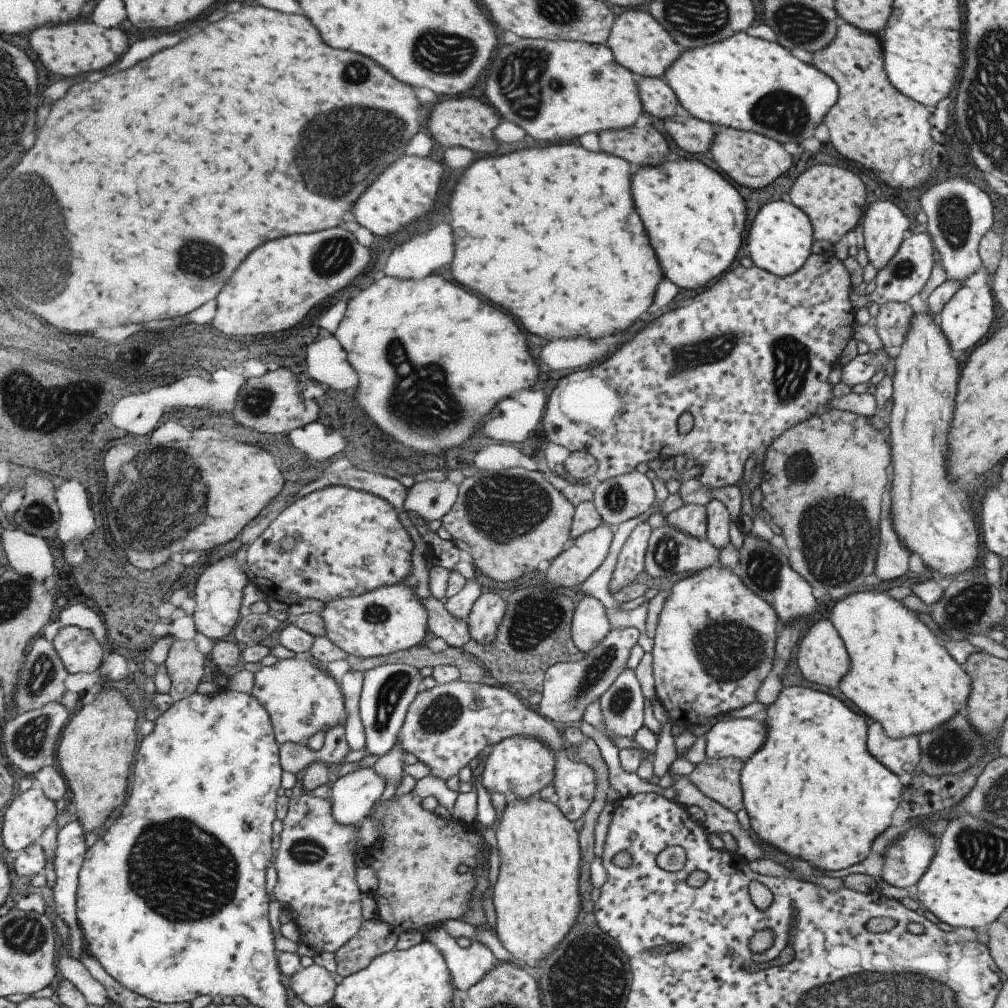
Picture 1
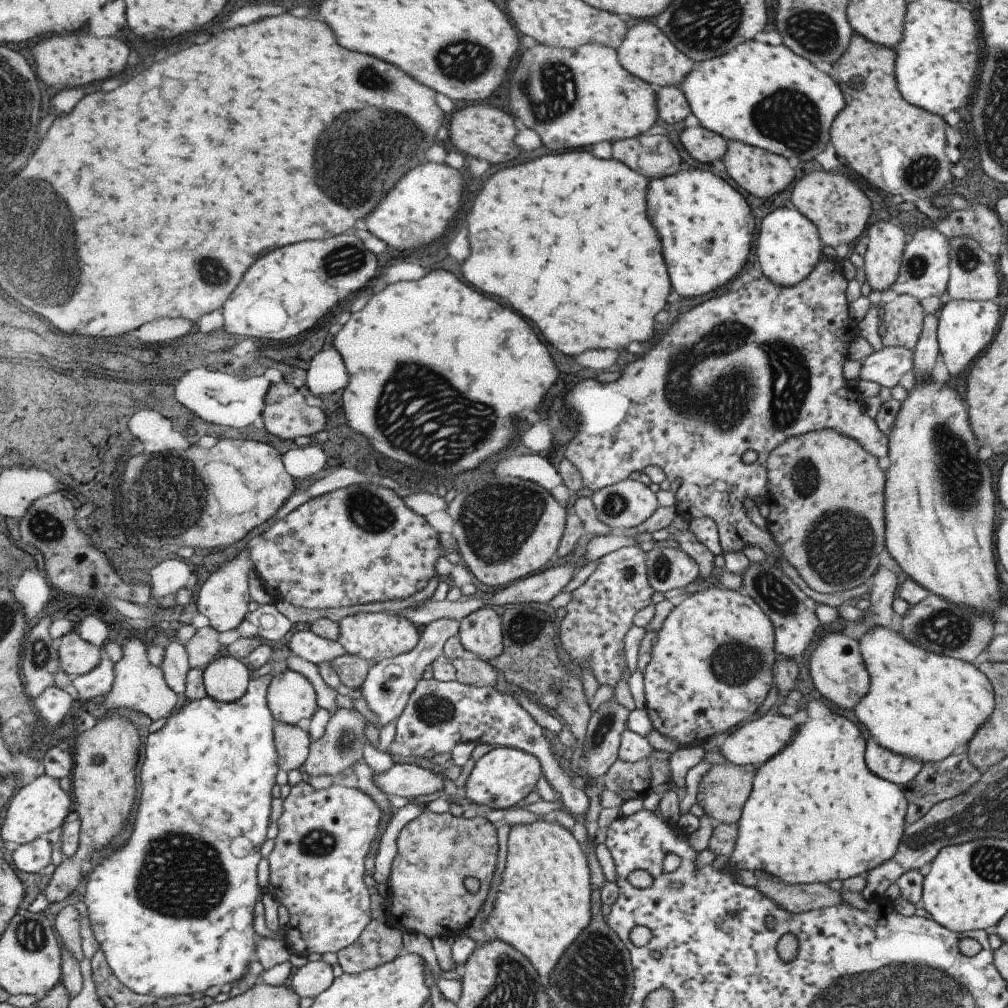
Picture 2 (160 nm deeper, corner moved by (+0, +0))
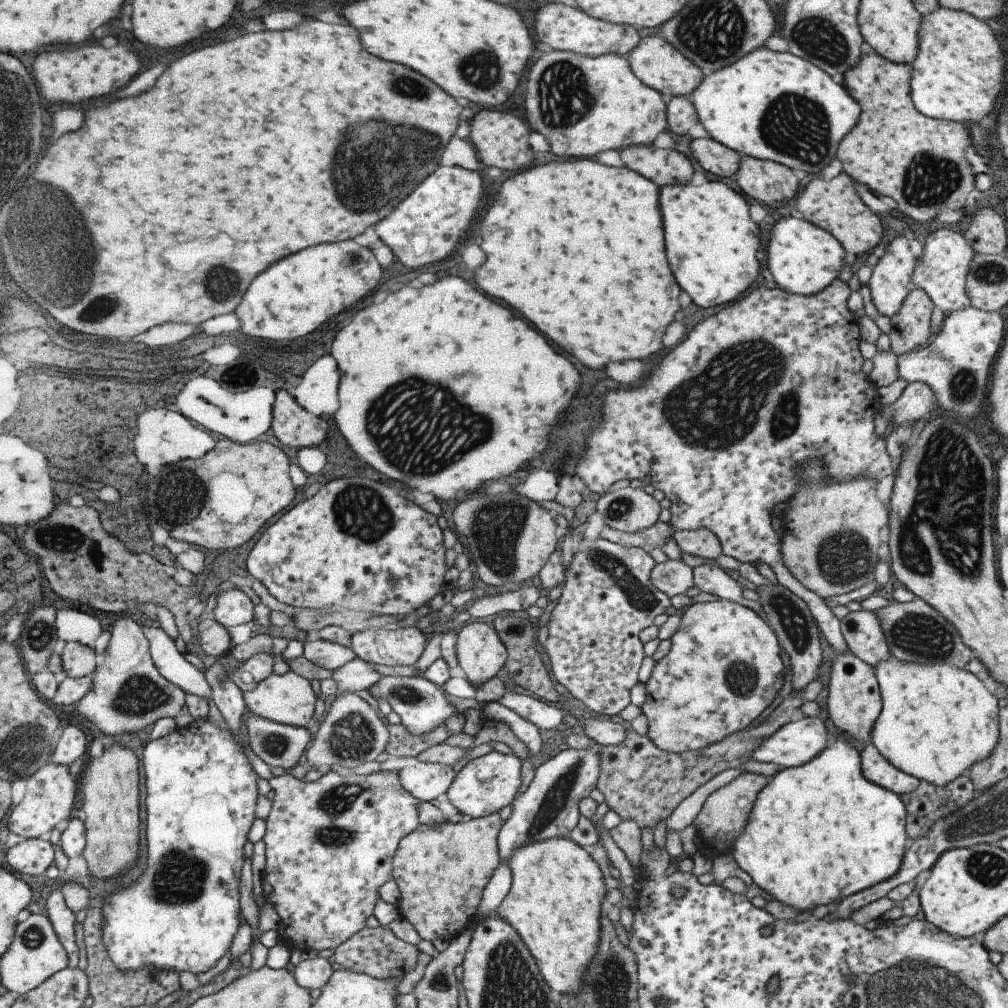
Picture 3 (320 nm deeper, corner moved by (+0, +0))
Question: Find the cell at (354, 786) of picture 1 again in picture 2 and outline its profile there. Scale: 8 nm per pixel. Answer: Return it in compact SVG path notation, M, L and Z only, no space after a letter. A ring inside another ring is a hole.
M403 763L396 764L391 770L384 773L374 773L376 778L373 781L377 788L383 790L386 794L396 794L399 796L425 796L425 794L435 794L445 788L445 778L442 774L433 772L433 770L422 768L417 764Z

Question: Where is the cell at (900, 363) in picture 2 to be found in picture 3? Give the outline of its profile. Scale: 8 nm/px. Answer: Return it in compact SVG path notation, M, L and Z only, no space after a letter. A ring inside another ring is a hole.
M971 306L956 310L944 316L941 330L929 346L897 356L897 379L925 383L935 396L937 413L965 424L987 410L987 380L1003 339L1003 322L998 313Z

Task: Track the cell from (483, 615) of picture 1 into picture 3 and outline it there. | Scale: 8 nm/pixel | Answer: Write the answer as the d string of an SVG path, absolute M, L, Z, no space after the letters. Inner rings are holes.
M470 623L458 634L458 661L475 690L493 678L505 664L503 645L489 624Z

